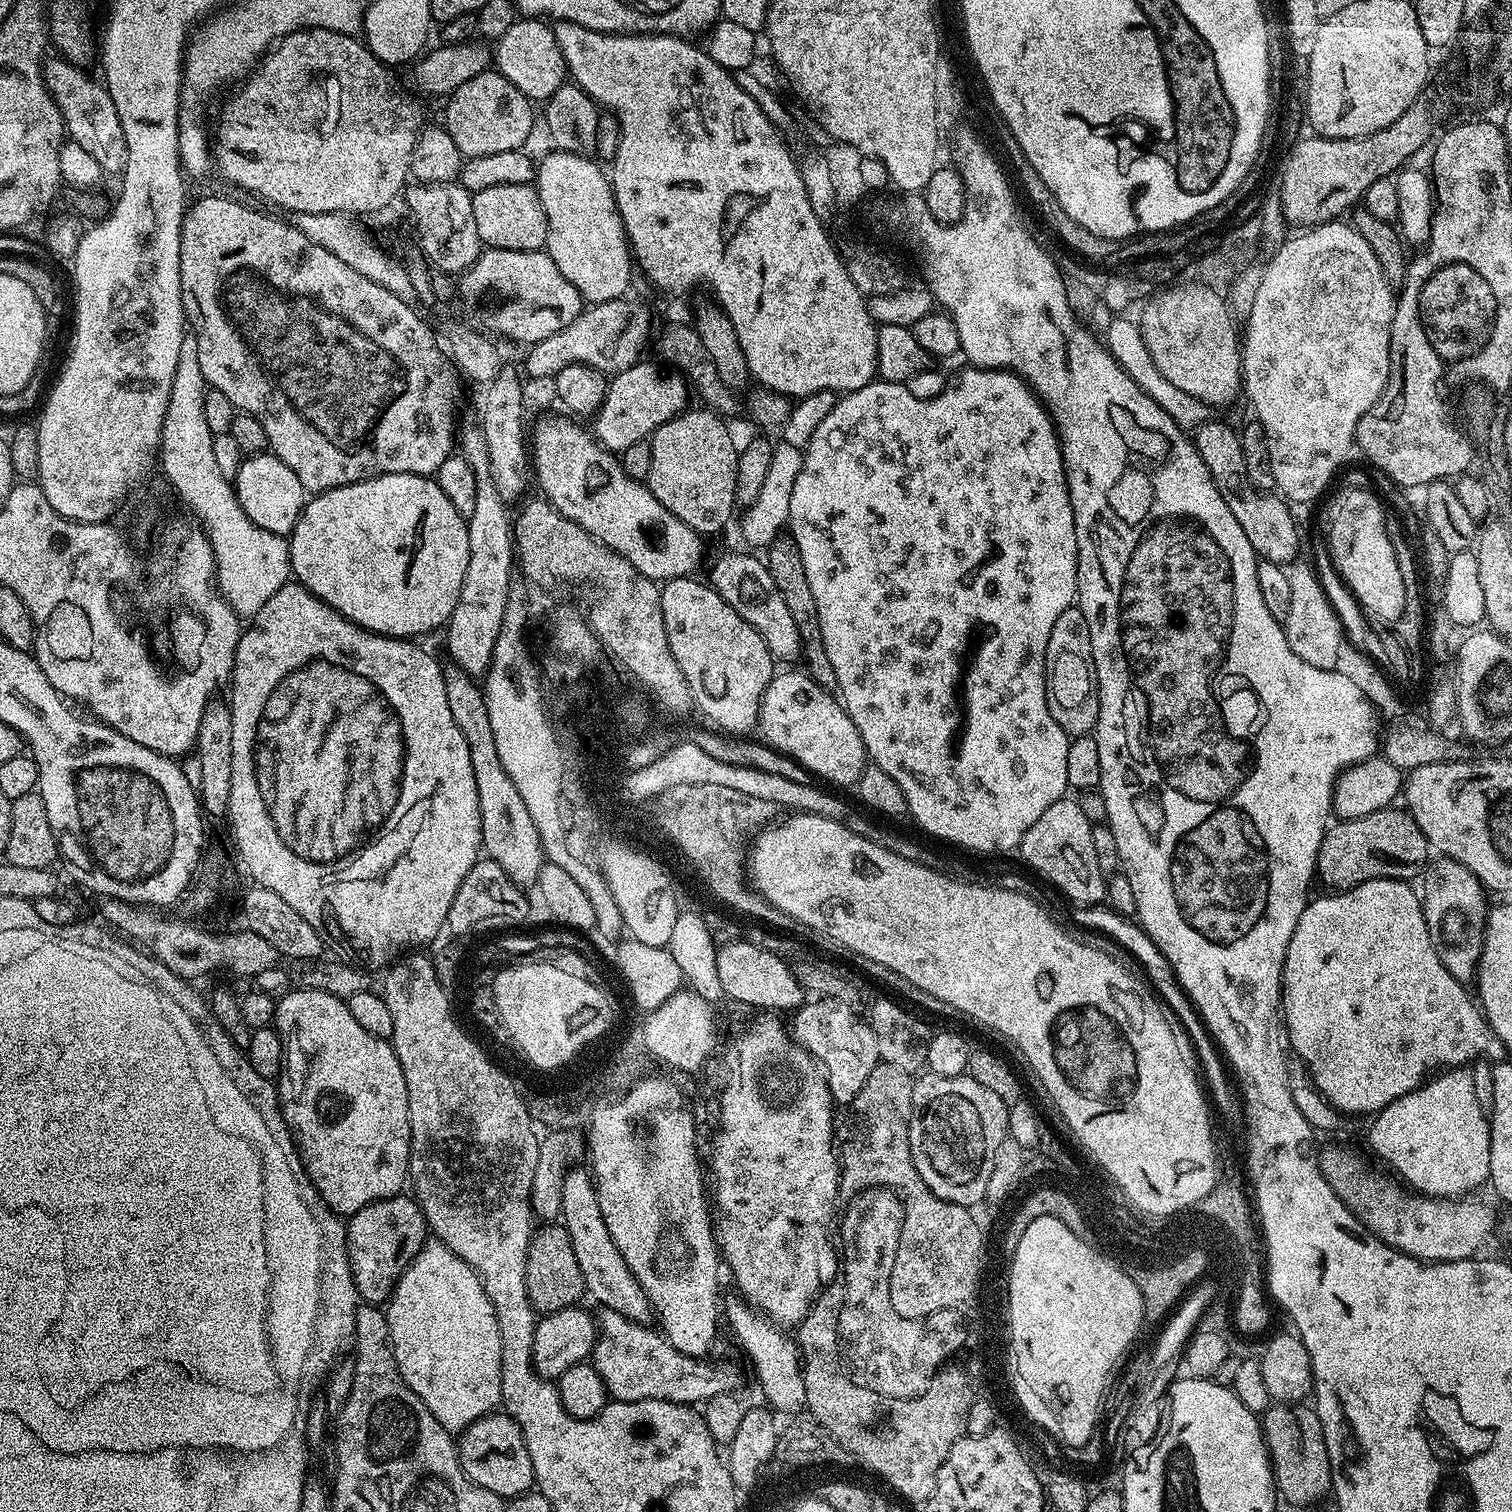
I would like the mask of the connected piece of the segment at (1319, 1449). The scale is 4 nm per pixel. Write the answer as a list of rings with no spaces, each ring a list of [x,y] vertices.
[[[1273,1402],[1262,1413],[1264,1445],[1272,1461],[1272,1478],[1281,1501],[1296,1508],[1308,1508],[1324,1495],[1332,1492],[1334,1463],[1328,1453],[1328,1440],[1324,1437],[1324,1424],[1320,1416],[1307,1403],[1281,1404]]]

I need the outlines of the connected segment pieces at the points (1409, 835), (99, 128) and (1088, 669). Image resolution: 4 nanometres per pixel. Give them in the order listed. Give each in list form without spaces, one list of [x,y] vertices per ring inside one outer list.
[[[1396,807],[1379,808],[1374,814],[1366,814],[1362,818],[1340,820],[1325,831],[1316,859],[1316,876],[1319,883],[1321,880],[1328,887],[1325,889],[1343,890],[1354,884],[1378,878],[1406,881],[1413,879],[1412,875],[1423,866],[1424,859],[1427,858],[1428,852],[1430,853],[1430,845],[1422,830],[1414,822],[1414,818],[1403,807],[1400,807],[1401,809]]]
[[[63,58],[55,59],[45,59],[44,85],[60,107],[67,135],[97,160],[104,173],[109,177],[119,177],[128,161],[128,147],[126,134],[122,134],[122,122],[118,122],[118,106],[114,106],[114,98],[110,98],[108,89],[97,77],[95,80],[87,76],[79,63]]]
[[[1078,606],[1062,610],[1061,616],[1054,621],[1054,630],[1050,630],[1050,642],[1046,646],[1044,671],[1048,705],[1050,714],[1054,714],[1054,722],[1062,726],[1069,738],[1089,735],[1086,726],[1095,729],[1098,722],[1100,692],[1096,688],[1094,658],[1090,650],[1090,626],[1086,626],[1086,614],[1082,614]]]

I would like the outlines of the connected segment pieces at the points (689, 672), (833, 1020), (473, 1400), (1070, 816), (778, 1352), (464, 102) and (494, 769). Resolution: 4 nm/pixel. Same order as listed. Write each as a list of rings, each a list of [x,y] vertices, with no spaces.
[[[683,576],[663,581],[661,592],[662,615],[665,619],[666,638],[670,642],[670,650],[674,658],[678,658],[678,666],[682,666],[682,674],[686,674],[686,682],[692,691],[692,702],[717,724],[715,727],[724,734],[748,734],[757,727],[760,718],[760,703],[764,697],[766,686],[774,675],[774,657],[766,642],[762,642],[762,634],[722,599],[712,589],[712,585],[703,579],[696,580],[692,576]]]
[[[830,1002],[830,1014],[826,1018],[826,1026],[820,1036],[810,1034],[810,1046],[805,1049],[820,1065],[824,1077],[828,1080],[828,1089],[837,1105],[851,1105],[852,1099],[862,1090],[864,1083],[870,1078],[876,1065],[881,1063],[878,1050],[878,1038],[874,1038],[874,1030],[867,1019],[859,1020],[843,1003]]]
[[[435,1238],[425,1242],[420,1253],[410,1262],[408,1269],[401,1274],[392,1295],[388,1297],[386,1315],[388,1317],[388,1343],[392,1345],[394,1362],[402,1374],[404,1384],[410,1390],[414,1390],[414,1394],[418,1394],[418,1398],[424,1403],[426,1410],[430,1410],[430,1414],[434,1414],[434,1418],[438,1418],[438,1422],[447,1432],[453,1434],[465,1432],[478,1418],[497,1411],[502,1390],[502,1334],[498,1330],[498,1318],[494,1314],[494,1306],[490,1302],[490,1298],[486,1296],[486,1290],[482,1286],[478,1274],[465,1260],[458,1258],[458,1254],[454,1254],[454,1250],[450,1250],[441,1240]]]
[[[1065,798],[1054,802],[1054,806],[1049,806],[1042,814],[1042,818],[1038,818],[1038,822],[1034,822],[1034,826],[1030,826],[1030,830],[1026,830],[1018,849],[1018,855],[1042,879],[1049,880],[1066,899],[1073,900],[1071,903],[1076,906],[1099,904],[1097,897],[1100,896],[1101,887],[1106,879],[1102,874],[1101,867],[1098,866],[1097,851],[1094,850],[1093,825],[1092,822],[1087,820],[1085,814],[1082,814],[1079,799]]]
[[[729,1292],[722,1298],[722,1314],[741,1348],[750,1354],[760,1388],[767,1400],[765,1403],[777,1413],[799,1413],[806,1402],[802,1358],[797,1341],[793,1337],[788,1338],[779,1325],[773,1324],[763,1313],[757,1312],[739,1292]]]
[[[489,70],[470,78],[470,82],[462,82],[462,86],[447,97],[446,104],[448,109],[442,124],[464,158],[499,154],[501,150],[527,145],[528,135],[532,132],[533,101],[528,100],[514,82],[506,82],[502,73]]]
[[[457,666],[444,668],[444,685],[446,703],[450,706],[454,726],[462,730],[462,738],[466,738],[466,746],[470,746],[470,766],[474,766],[474,786],[478,786],[478,806],[482,818],[480,843],[483,855],[498,862],[498,866],[506,870],[506,874],[515,884],[535,885],[538,874],[546,863],[542,842],[538,838],[538,829],[534,827],[534,821],[518,795],[518,790],[514,790],[514,782],[510,782],[510,777],[506,775],[506,770],[498,759],[483,687]]]

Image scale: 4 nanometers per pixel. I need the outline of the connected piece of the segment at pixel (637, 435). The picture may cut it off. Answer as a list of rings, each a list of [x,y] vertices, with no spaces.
[[[641,362],[635,364],[630,366],[630,370],[617,372],[608,381],[608,393],[594,417],[594,423],[596,423],[594,435],[602,447],[607,448],[613,454],[623,454],[626,446],[634,446],[634,442],[639,440],[648,440],[652,433],[657,432],[666,422],[670,422],[670,418],[674,418],[689,407],[688,392],[690,396],[690,385],[688,381],[671,367],[660,362],[655,363]]]

